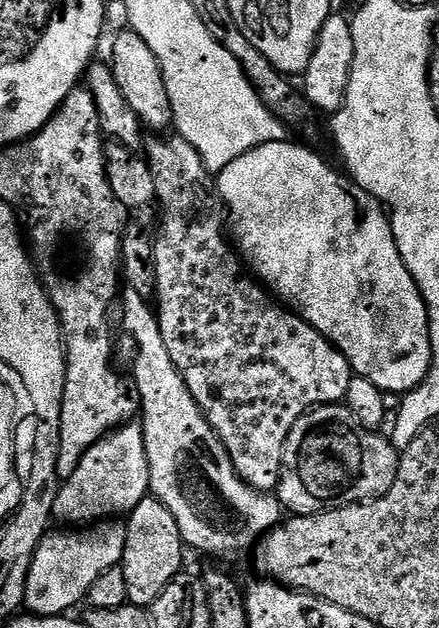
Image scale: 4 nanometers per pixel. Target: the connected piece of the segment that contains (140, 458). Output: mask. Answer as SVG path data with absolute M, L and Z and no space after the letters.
M130 423L121 426L120 429L114 429L99 443L95 443L95 447L91 447L87 455L79 459L77 470L60 482L53 504L53 517L56 520L66 521L64 524L69 527L81 527L86 523L117 519L122 515L128 515L149 492L149 459L145 446L145 431L140 424Z

